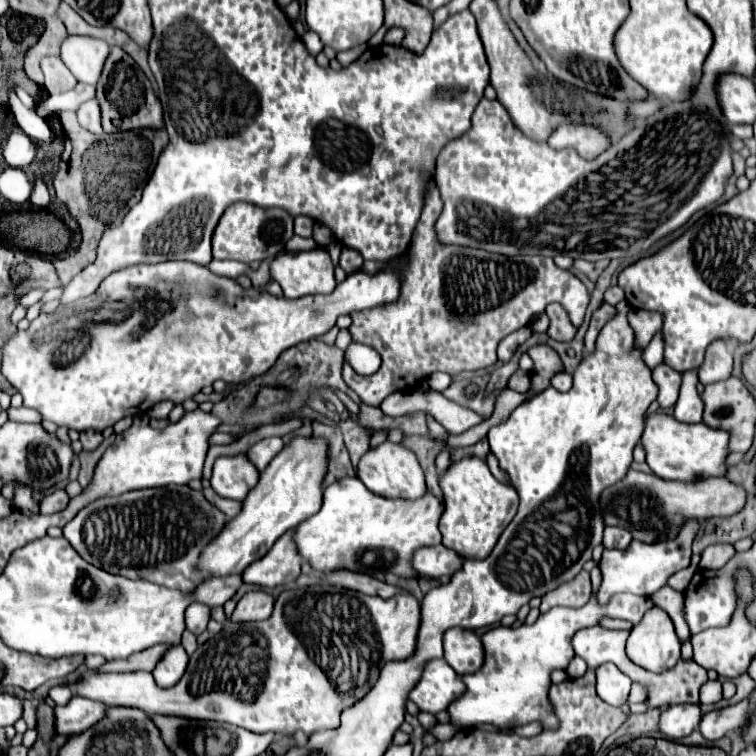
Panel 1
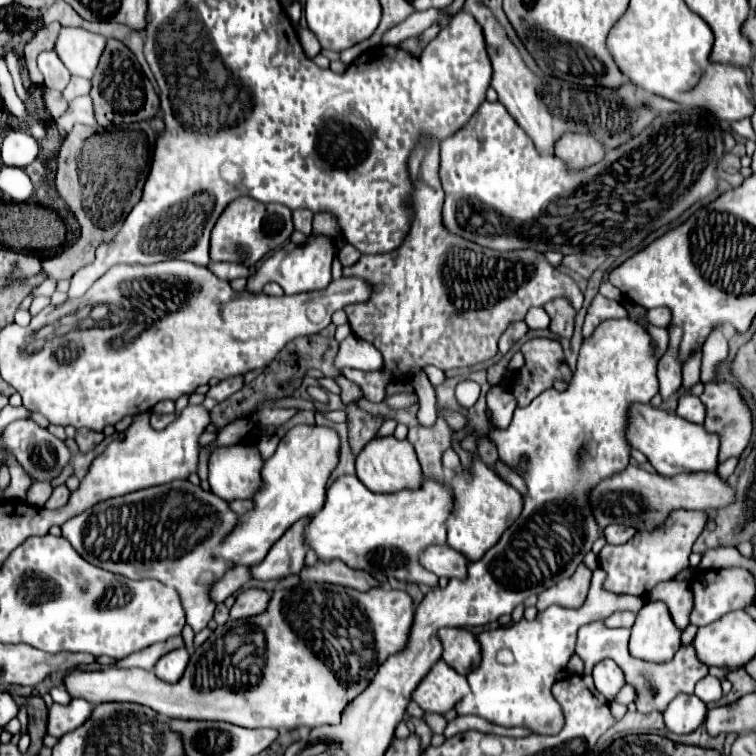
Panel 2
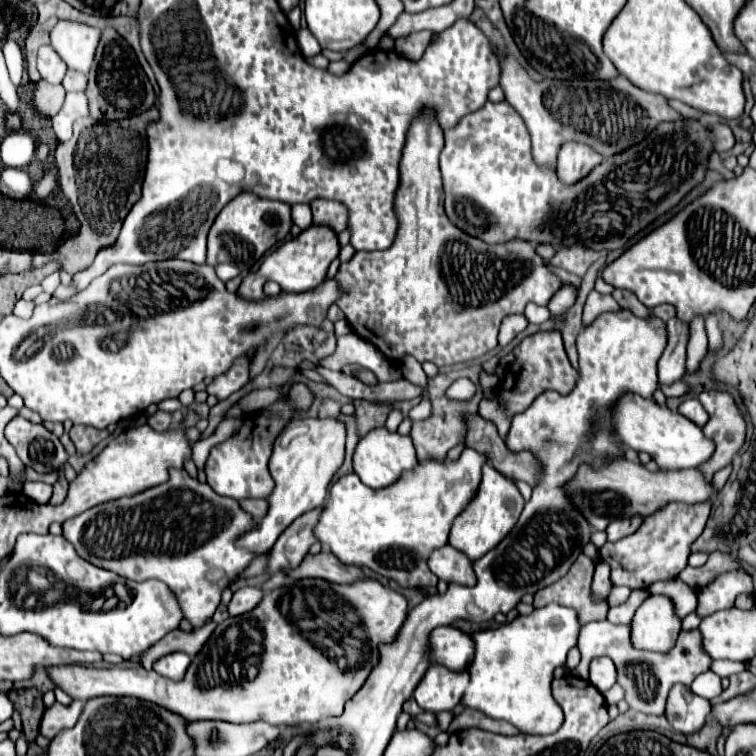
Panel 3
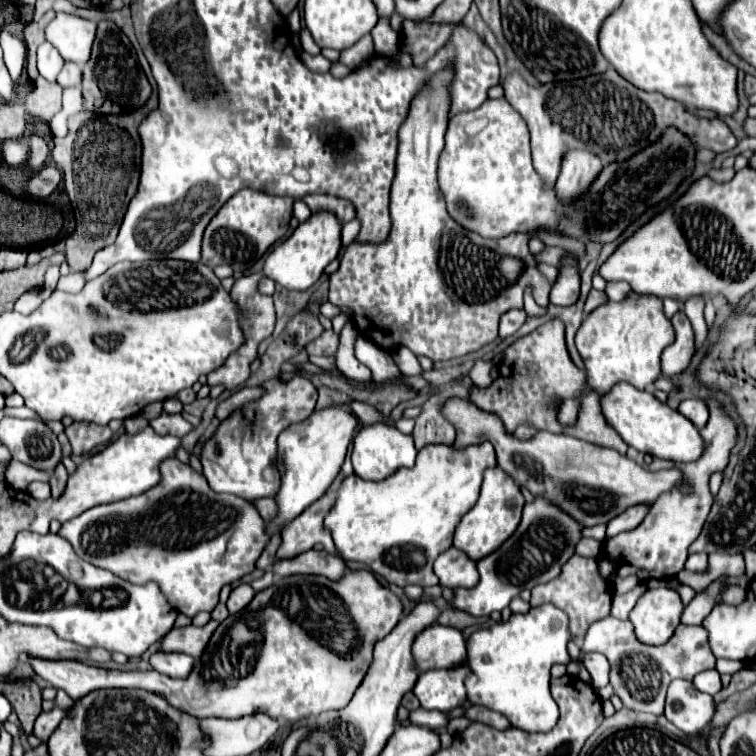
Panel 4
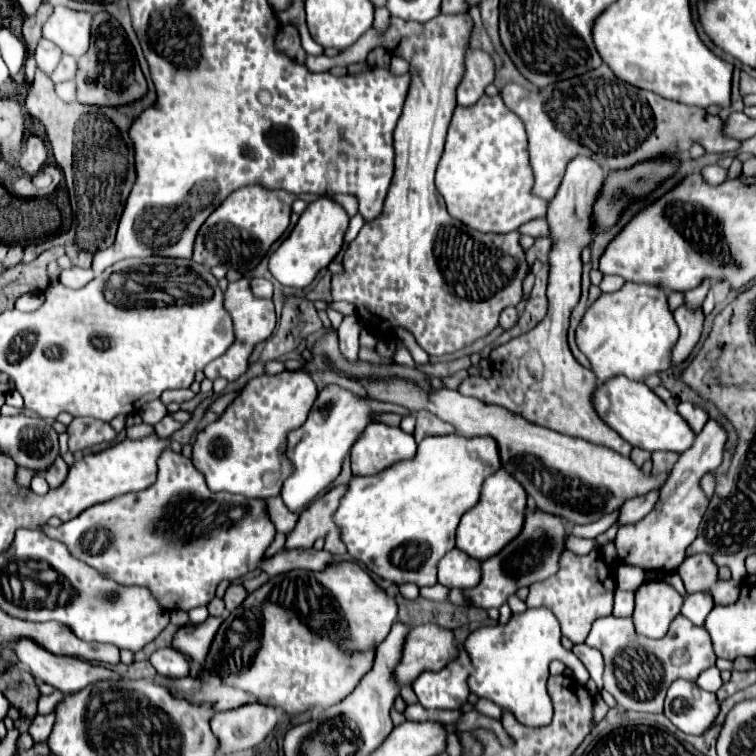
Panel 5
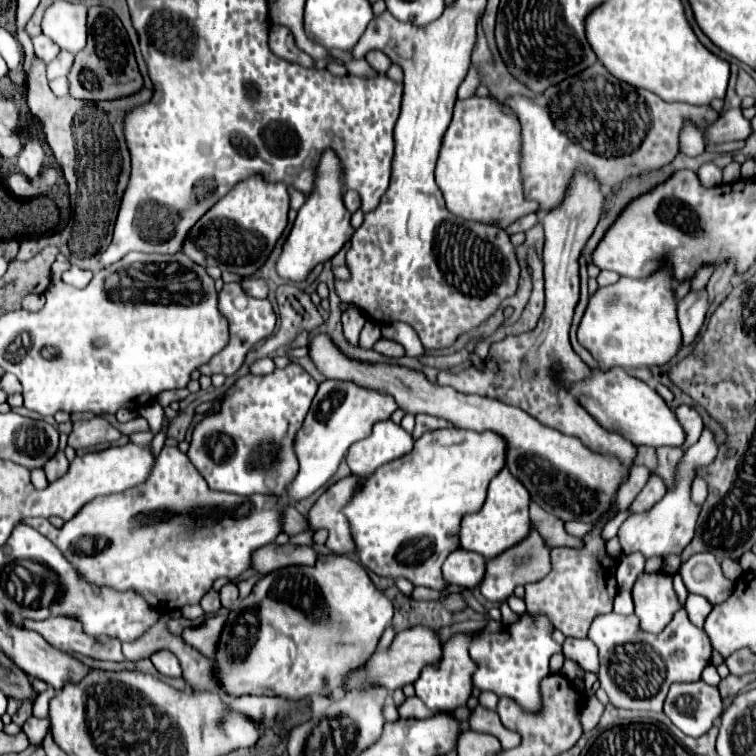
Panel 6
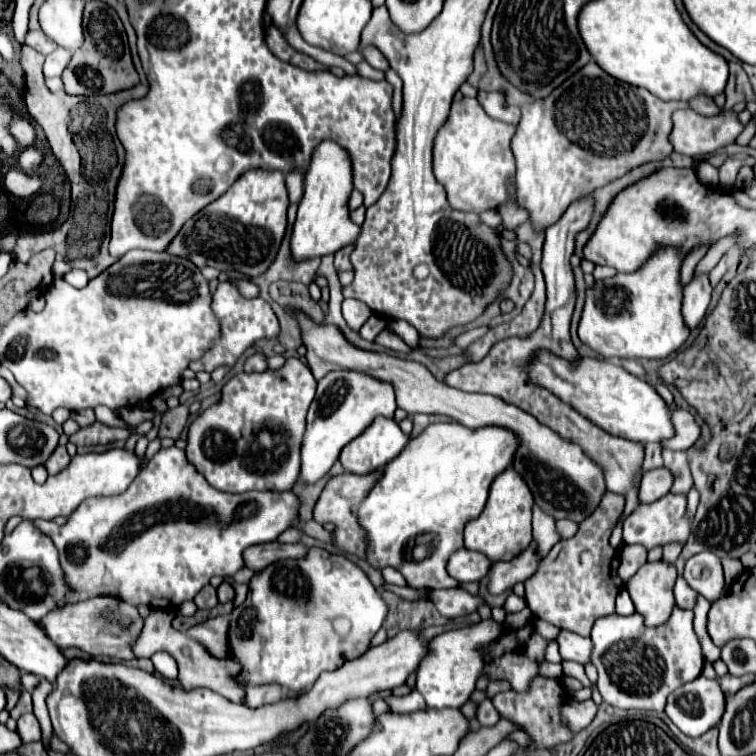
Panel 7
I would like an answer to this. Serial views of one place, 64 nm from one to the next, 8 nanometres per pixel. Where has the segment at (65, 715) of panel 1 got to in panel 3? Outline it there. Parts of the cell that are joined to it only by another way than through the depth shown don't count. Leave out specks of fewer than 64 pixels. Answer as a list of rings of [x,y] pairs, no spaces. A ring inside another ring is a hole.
[[[76,700],[70,706],[62,706],[54,702],[50,708],[46,708],[42,722],[40,722],[40,734],[46,738],[54,738],[62,728],[72,728],[82,712],[84,702]]]

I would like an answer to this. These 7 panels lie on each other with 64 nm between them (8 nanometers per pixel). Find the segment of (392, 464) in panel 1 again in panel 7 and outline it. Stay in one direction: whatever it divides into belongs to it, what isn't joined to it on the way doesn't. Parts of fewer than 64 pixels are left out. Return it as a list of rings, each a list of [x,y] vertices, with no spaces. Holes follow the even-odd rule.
[[[378,416],[356,440],[350,440],[338,460],[344,466],[344,472],[350,474],[370,474],[390,460],[394,460],[402,448],[408,444],[408,436],[400,426],[384,416]]]

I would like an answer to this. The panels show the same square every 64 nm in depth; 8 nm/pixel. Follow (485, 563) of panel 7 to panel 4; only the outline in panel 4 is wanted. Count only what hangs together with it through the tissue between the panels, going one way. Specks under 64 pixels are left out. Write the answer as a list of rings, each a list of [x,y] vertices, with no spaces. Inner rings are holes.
[[[458,548],[442,552],[434,562],[434,572],[440,578],[440,584],[448,588],[472,588],[478,582],[476,562]]]

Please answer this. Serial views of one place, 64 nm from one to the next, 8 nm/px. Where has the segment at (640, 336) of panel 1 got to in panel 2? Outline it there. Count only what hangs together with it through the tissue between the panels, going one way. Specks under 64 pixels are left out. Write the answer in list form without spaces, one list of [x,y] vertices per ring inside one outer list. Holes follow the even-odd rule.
[[[652,308],[648,310],[648,322],[654,326],[668,326],[672,320],[672,312],[668,308]]]

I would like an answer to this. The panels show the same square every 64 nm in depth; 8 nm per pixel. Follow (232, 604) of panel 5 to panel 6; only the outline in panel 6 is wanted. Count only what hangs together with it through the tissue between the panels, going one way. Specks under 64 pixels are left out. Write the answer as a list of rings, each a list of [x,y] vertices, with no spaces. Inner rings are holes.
[[[228,582],[226,586],[222,586],[222,590],[220,590],[220,600],[222,600],[222,606],[224,606],[224,608],[230,608],[236,598],[238,598],[238,588],[236,588],[234,582]]]

